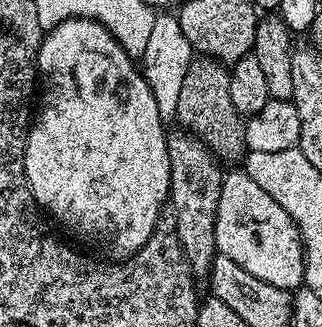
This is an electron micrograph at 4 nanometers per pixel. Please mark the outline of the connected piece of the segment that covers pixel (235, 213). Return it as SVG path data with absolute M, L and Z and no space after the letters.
M237 168L221 179L219 208L215 212L216 253L235 260L243 272L251 272L259 280L280 290L296 291L305 281L305 248L303 234L287 211L244 169Z

